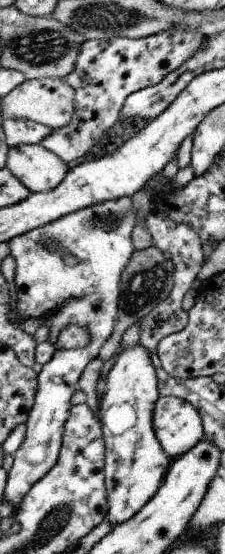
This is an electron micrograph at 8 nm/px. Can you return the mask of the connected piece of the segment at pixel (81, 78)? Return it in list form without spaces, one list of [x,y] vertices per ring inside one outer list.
[[[162,31],[144,39],[112,37],[86,40],[80,47],[76,67],[64,81],[76,91],[76,111],[66,127],[52,131],[41,145],[60,157],[66,165],[88,155],[119,120],[124,101],[132,93],[157,85],[200,49],[205,36],[192,31]]]

